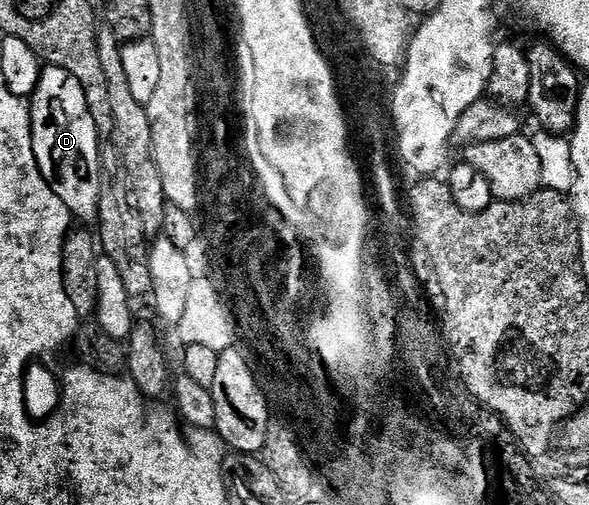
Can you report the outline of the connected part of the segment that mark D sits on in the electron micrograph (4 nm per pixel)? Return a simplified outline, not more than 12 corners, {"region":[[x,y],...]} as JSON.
{"region":[[45,65],[34,160],[73,219],[99,219],[100,144],[86,92]]}

